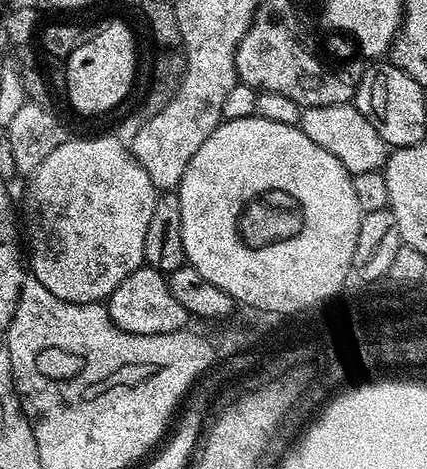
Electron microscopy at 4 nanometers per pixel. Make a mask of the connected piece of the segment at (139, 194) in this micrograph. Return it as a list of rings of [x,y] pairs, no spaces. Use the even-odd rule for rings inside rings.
[[[118,136],[112,137],[79,137],[63,141],[57,151],[49,154],[49,159],[37,167],[35,173],[30,174],[31,186],[27,189],[27,225],[31,228],[31,257],[29,253],[29,269],[40,283],[57,299],[68,301],[69,303],[103,303],[111,296],[113,291],[128,277],[133,271],[137,271],[144,264],[143,252],[145,251],[145,231],[149,227],[149,218],[153,216],[153,207],[157,190],[155,184],[149,179],[145,167],[133,154],[130,148]]]

